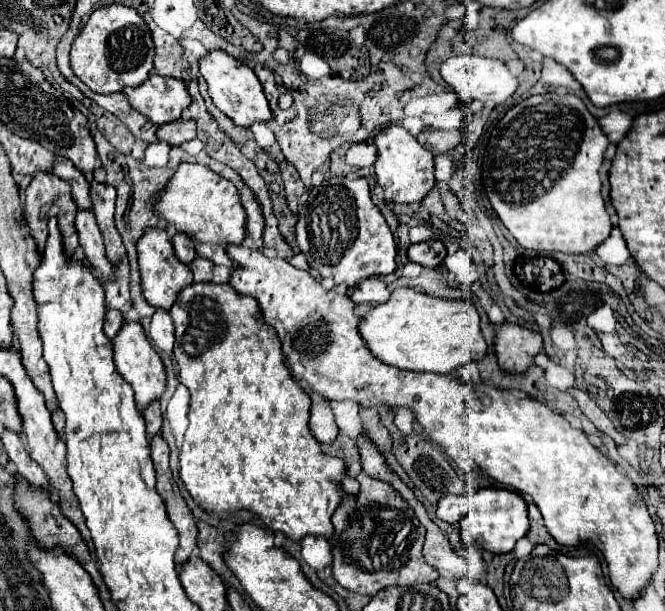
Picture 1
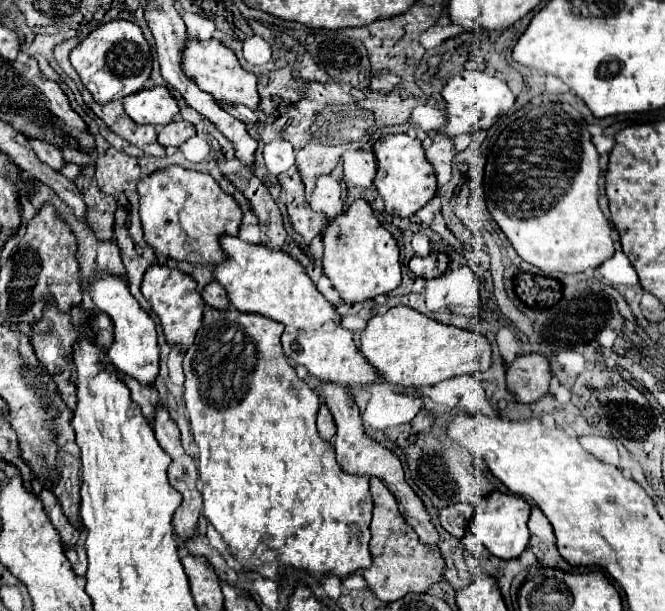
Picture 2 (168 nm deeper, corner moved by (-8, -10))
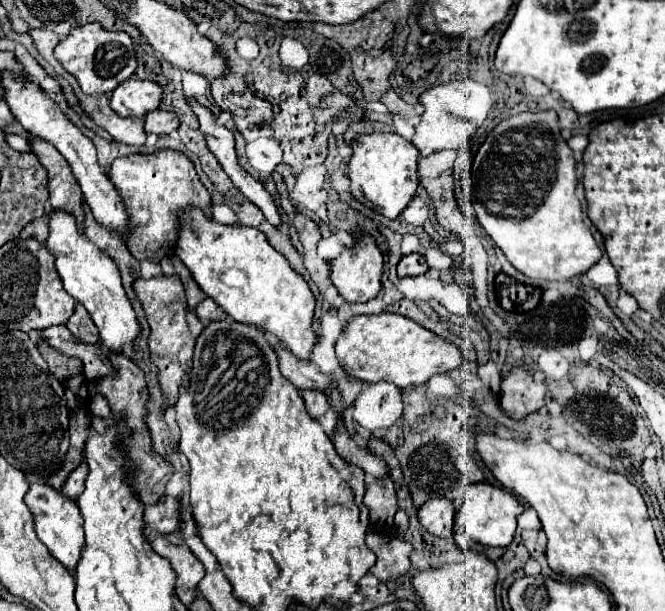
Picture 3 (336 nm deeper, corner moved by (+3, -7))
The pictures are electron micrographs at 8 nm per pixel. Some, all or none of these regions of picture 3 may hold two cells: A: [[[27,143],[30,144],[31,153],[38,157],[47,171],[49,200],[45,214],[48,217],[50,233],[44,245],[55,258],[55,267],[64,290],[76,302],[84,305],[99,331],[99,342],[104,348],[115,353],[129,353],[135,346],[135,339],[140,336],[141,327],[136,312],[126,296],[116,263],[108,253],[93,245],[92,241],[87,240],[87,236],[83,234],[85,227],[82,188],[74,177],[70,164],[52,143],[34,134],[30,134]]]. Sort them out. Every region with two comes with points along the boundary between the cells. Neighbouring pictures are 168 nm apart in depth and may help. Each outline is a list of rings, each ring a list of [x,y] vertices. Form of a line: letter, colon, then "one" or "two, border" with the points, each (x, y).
A: two, border (48, 205), (67, 210), (75, 218), (76, 224), (82, 232)

